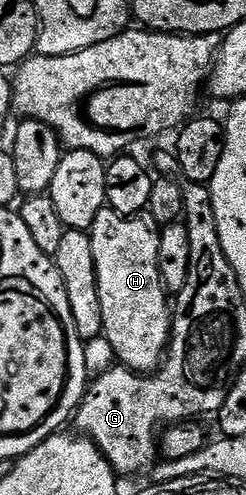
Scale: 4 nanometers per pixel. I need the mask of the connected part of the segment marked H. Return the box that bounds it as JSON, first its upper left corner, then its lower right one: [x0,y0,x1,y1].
[91,209,171,373]

